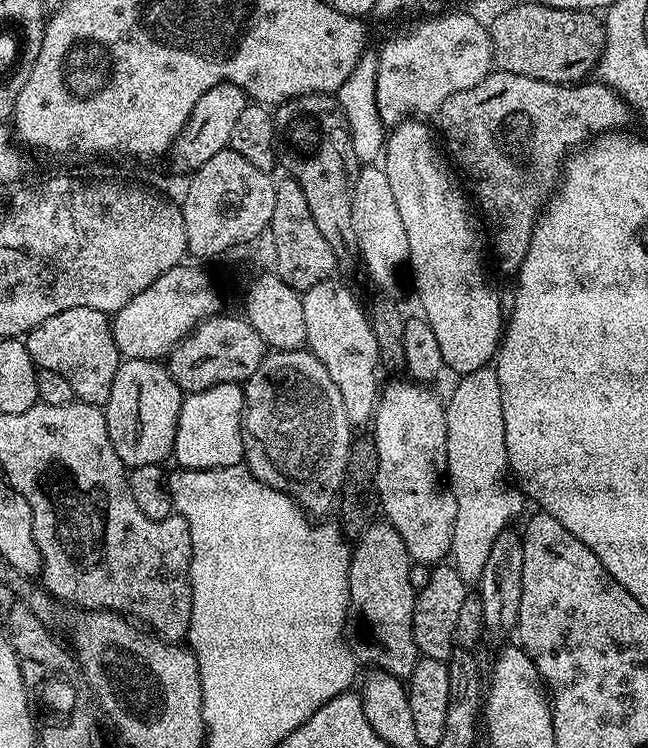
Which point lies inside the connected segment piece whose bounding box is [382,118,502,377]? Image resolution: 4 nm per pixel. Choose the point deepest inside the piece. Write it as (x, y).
(447, 238)

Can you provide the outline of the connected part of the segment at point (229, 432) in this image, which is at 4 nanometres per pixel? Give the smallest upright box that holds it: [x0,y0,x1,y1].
[172,384,246,470]

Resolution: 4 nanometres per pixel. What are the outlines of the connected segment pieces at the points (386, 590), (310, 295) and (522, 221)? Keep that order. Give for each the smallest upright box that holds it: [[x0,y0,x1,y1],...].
[[348,522,420,679],[301,278,382,426],[440,70,630,273]]

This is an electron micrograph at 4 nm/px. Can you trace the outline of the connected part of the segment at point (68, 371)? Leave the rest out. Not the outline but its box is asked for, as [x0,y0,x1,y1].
[26,306,122,406]

